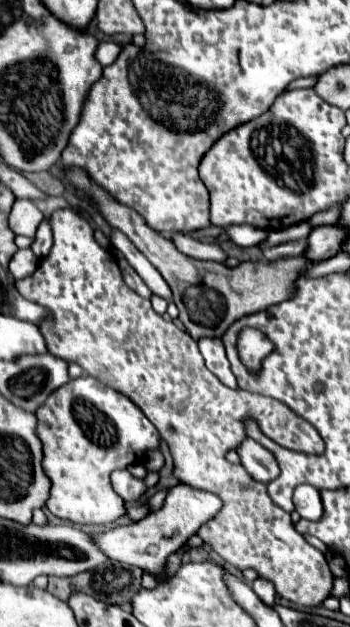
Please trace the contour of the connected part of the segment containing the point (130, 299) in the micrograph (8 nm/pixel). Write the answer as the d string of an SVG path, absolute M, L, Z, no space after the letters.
M64 207L54 211L50 217L50 225L54 235L50 255L38 263L38 269L30 277L16 281L16 289L22 297L54 311L52 321L40 323L48 353L66 359L68 363L78 363L86 375L92 375L94 379L102 381L110 389L126 395L132 403L136 403L156 425L162 441L168 443L174 461L174 477L180 483L210 491L222 499L222 511L214 519L210 519L210 523L204 523L196 533L206 545L210 545L224 561L232 563L240 571L252 567L262 579L272 581L280 597L304 607L320 605L330 595L332 587L332 573L328 569L326 557L304 541L304 537L294 529L290 513L282 511L268 497L264 483L250 479L242 465L232 465L224 457L226 451L236 449L246 437L242 423L246 417L254 417L262 433L270 439L278 439L280 443L284 443L284 447L304 453L324 451L324 441L318 431L306 419L294 415L282 401L274 401L270 397L262 397L242 389L230 389L222 385L220 379L214 379L214 375L204 365L196 341L186 335L186 331L178 329L172 321L166 321L162 315L158 315L152 309L150 299L144 299L130 287L126 287L116 257L96 243L94 229L80 213L80 207Z

